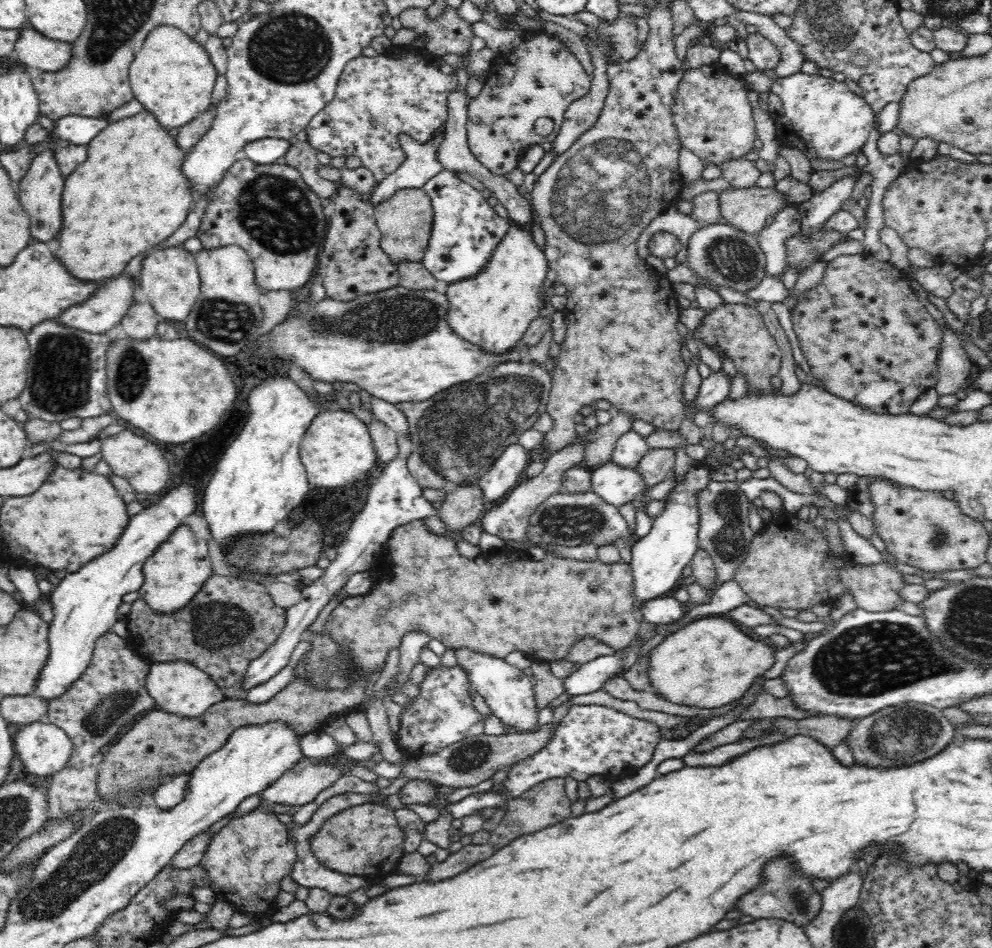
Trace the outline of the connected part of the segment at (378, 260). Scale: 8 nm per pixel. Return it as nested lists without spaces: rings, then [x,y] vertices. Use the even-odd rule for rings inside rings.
[[[340,186],[333,198],[335,211],[331,216],[324,245],[318,256],[318,281],[324,285],[326,297],[348,302],[357,296],[377,293],[399,285],[397,265],[380,247],[381,232],[375,208],[362,193]]]

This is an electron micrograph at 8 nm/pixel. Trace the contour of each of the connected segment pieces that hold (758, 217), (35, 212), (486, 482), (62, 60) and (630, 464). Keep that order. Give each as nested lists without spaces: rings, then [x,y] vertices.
[[[730,188],[719,192],[721,216],[728,224],[754,234],[766,226],[766,220],[782,212],[786,205],[784,194],[775,188]]]
[[[45,151],[36,154],[32,160],[28,173],[16,186],[18,199],[24,207],[24,211],[30,217],[30,230],[32,236],[40,242],[54,240],[58,236],[58,230],[62,228],[62,188],[64,188],[65,177],[60,173],[60,168],[55,159],[55,153]]]
[[[520,443],[509,444],[502,454],[475,483],[482,489],[484,504],[503,500],[518,484],[520,474],[526,469],[527,450]]]
[[[20,29],[13,56],[33,71],[58,72],[72,60],[72,45],[52,40],[36,29]]]
[[[628,430],[616,442],[609,462],[622,468],[637,468],[638,462],[648,452],[646,439],[638,432]]]

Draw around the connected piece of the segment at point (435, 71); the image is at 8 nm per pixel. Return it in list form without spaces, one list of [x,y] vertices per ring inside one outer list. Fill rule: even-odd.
[[[403,47],[394,58],[379,54],[374,57],[360,55],[347,62],[334,98],[308,124],[305,129],[307,142],[318,152],[330,155],[331,158],[355,156],[360,158],[362,166],[368,168],[377,182],[385,180],[406,160],[398,138],[408,135],[420,144],[426,144],[434,138],[436,131],[445,125],[448,116],[448,95],[458,86],[456,72],[445,74],[441,67],[432,67],[427,55],[410,47]]]

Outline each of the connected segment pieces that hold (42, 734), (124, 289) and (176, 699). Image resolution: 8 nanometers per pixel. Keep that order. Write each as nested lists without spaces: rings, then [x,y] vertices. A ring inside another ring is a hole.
[[[45,720],[26,724],[12,742],[24,769],[34,776],[60,772],[73,751],[73,742],[66,732]]]
[[[120,278],[108,284],[98,286],[96,294],[82,306],[70,308],[58,318],[60,324],[92,334],[102,334],[120,323],[122,317],[134,304],[134,287],[132,280]]]
[[[184,660],[174,662],[153,663],[146,676],[148,694],[163,711],[182,717],[193,717],[204,714],[213,704],[224,701],[224,694],[216,681],[210,680],[204,671],[192,666]]]

